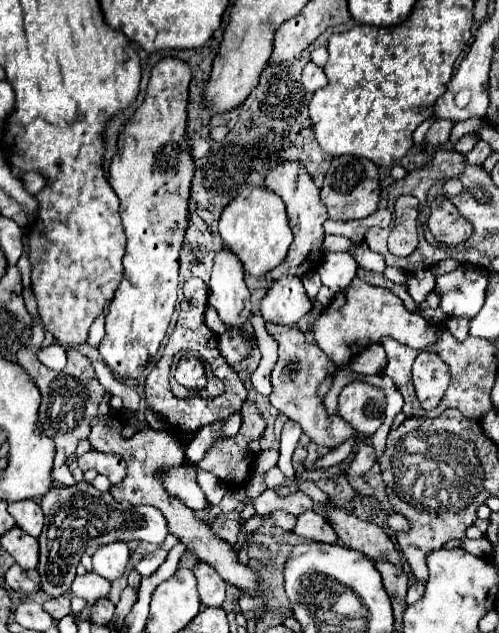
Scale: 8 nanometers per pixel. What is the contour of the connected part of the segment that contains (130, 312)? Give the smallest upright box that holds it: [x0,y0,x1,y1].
[99,57,195,379]

